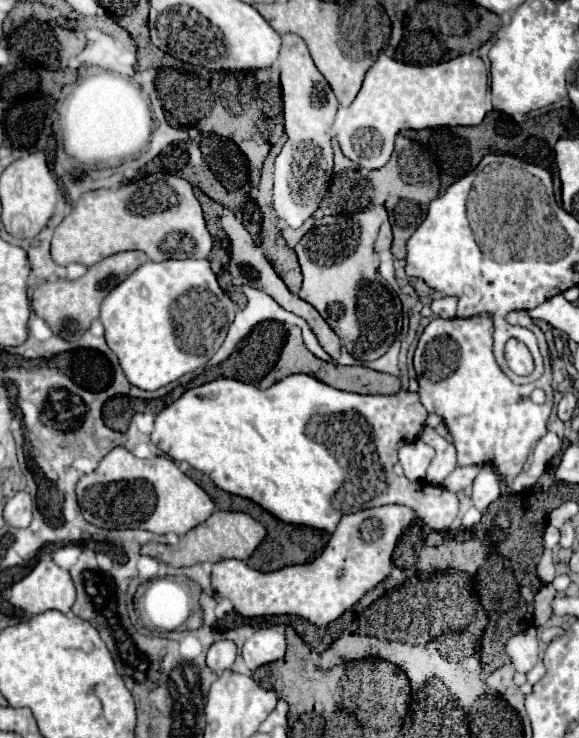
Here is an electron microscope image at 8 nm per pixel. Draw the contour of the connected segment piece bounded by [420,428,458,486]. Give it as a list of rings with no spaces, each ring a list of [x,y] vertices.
[[[426,428],[420,436],[422,442],[430,444],[434,450],[436,450],[436,456],[428,468],[428,474],[426,474],[426,480],[430,484],[442,484],[444,478],[456,468],[456,448],[452,446],[452,442],[444,440],[434,428]]]

